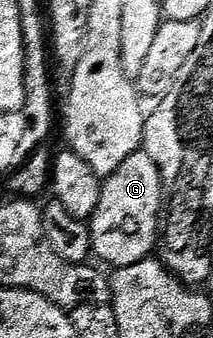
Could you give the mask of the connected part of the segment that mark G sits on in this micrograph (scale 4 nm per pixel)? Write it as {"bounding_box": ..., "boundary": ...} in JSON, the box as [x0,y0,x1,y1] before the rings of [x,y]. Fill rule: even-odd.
{"bounding_box":[88,151,164,269],"boundary":[[[145,151],[128,155],[124,163],[105,178],[99,206],[88,221],[93,243],[93,256],[107,261],[114,269],[123,269],[132,263],[140,263],[160,241],[160,218],[164,213],[164,182],[158,165]]]}

